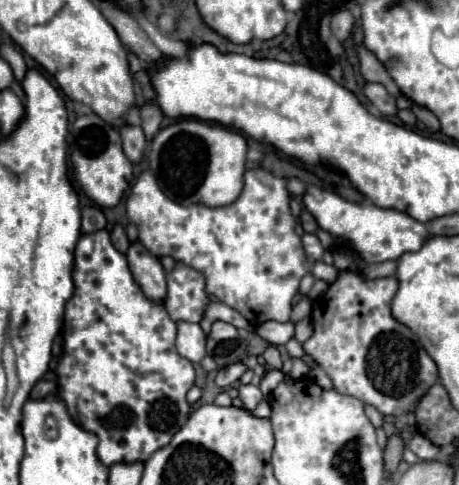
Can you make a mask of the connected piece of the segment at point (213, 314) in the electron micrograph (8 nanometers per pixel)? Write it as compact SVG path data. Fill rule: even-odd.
M212 300L212 302L208 304L208 308L204 310L204 316L202 316L202 322L200 322L202 330L204 330L206 334L210 334L210 326L212 326L218 318L240 318L240 314L238 314L234 308L226 306L224 302Z

